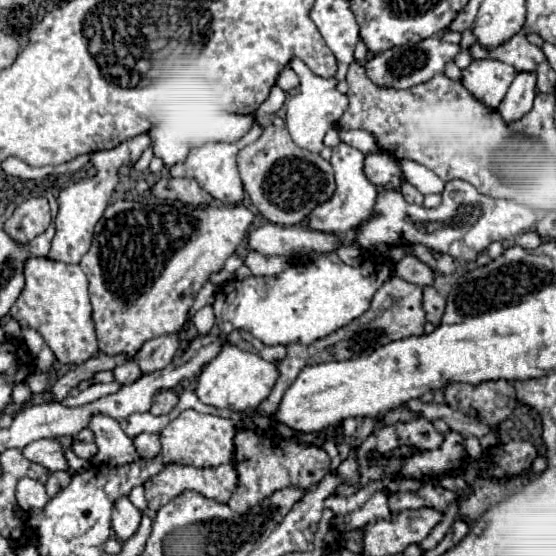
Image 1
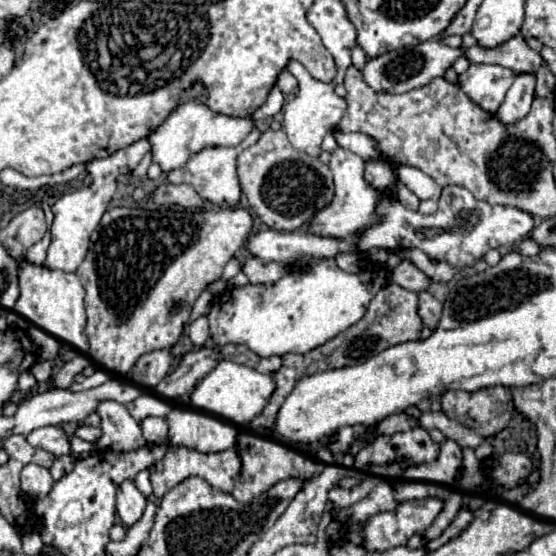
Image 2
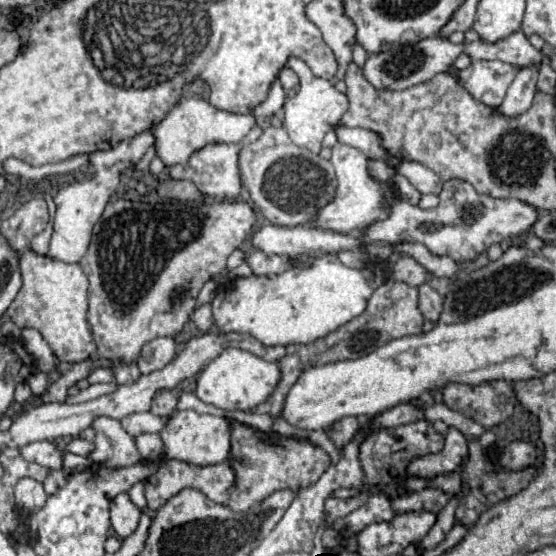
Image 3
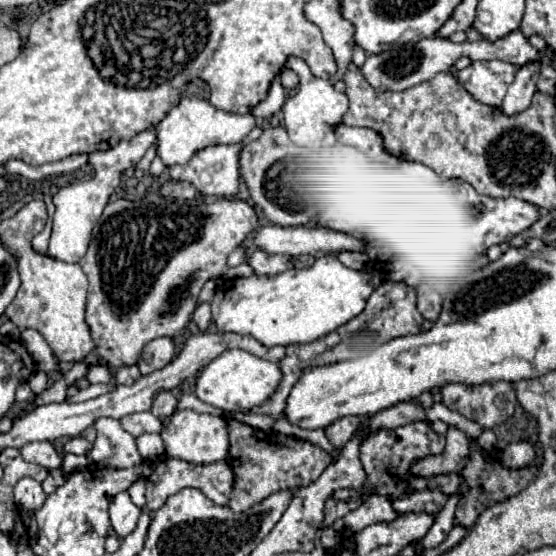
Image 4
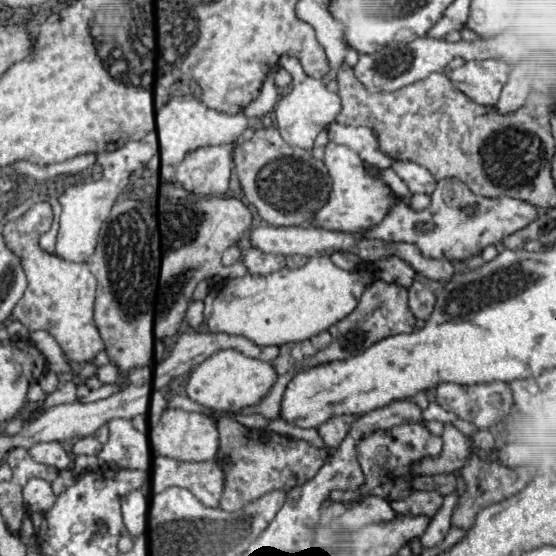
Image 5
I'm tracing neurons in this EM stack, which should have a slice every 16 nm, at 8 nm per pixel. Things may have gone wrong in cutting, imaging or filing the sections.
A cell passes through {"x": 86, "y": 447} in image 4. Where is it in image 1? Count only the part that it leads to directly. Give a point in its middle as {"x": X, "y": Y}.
{"x": 81, "y": 449}

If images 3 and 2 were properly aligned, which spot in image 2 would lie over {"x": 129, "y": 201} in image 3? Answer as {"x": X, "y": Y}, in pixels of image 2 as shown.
{"x": 126, "y": 208}

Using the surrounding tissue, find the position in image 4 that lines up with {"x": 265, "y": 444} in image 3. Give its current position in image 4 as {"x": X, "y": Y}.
{"x": 265, "y": 444}

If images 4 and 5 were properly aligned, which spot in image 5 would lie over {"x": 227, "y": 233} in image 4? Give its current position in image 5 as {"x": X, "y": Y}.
{"x": 221, "y": 233}

